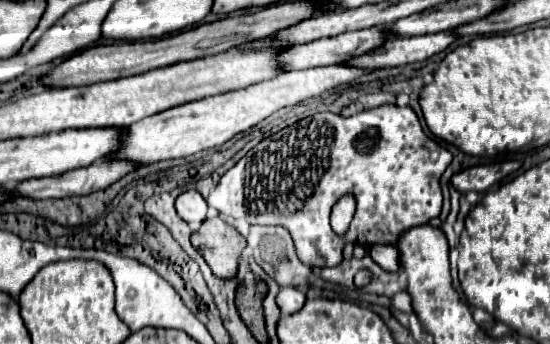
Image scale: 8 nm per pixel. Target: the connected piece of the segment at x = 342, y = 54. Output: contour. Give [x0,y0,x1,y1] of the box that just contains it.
[278,28,386,72]

